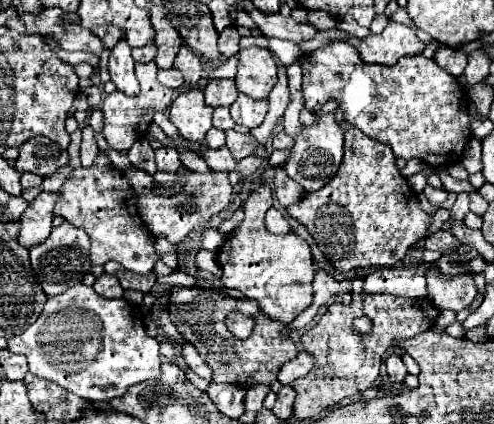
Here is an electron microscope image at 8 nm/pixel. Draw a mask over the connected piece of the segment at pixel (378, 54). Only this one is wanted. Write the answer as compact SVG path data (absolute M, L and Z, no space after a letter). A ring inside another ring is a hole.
M389 21L385 31L379 35L369 35L365 39L351 37L349 43L357 47L365 63L381 63L381 65L395 65L399 57L421 55L425 49L425 43L417 39L413 29L395 21Z

